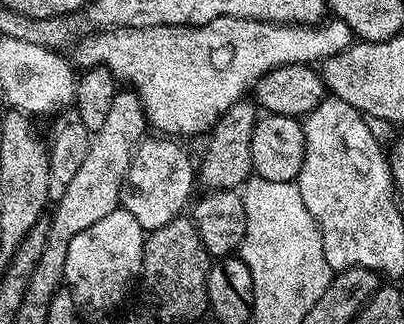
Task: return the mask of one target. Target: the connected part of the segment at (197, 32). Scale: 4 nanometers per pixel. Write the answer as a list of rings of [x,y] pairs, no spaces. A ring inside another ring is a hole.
[[[222,16],[218,20],[210,20],[201,26],[143,26],[134,28],[133,26],[117,26],[115,28],[105,29],[103,32],[92,32],[96,34],[85,33],[71,47],[70,58],[77,67],[87,68],[89,66],[105,66],[110,73],[115,76],[121,83],[127,84],[131,89],[136,91],[136,95],[142,100],[144,111],[148,117],[148,125],[153,131],[159,132],[164,136],[180,136],[176,134],[204,134],[207,135],[215,126],[216,121],[228,111],[236,102],[249,93],[250,88],[255,87],[256,82],[268,70],[273,70],[279,66],[289,66],[295,62],[301,64],[319,64],[324,59],[342,52],[347,46],[352,45],[354,35],[350,27],[339,20],[321,21],[315,26],[297,26],[295,24],[285,24],[282,22],[263,22],[262,20],[250,20],[249,18],[235,18],[234,16]]]

